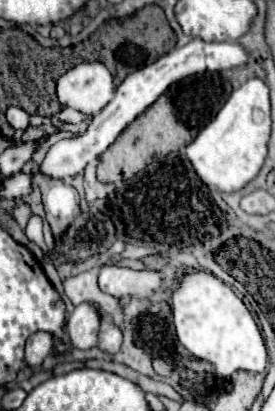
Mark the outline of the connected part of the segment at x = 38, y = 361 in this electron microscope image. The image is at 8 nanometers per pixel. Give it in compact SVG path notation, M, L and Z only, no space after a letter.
M34 333L26 343L24 363L28 367L40 367L50 351L52 351L52 335L50 333Z

